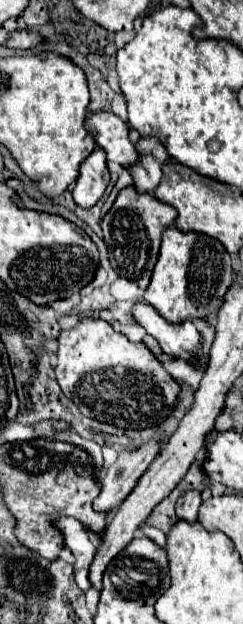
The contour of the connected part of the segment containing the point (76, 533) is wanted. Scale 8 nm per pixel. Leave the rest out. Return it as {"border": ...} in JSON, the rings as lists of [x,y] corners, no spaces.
{"border":[[[61,517],[57,521],[57,529],[63,531],[65,547],[71,549],[71,553],[77,559],[75,561],[75,581],[77,581],[77,585],[83,591],[89,591],[91,589],[91,583],[89,583],[89,567],[91,567],[91,563],[95,559],[97,547],[89,541],[85,527],[77,519],[73,519],[73,517]]]}

